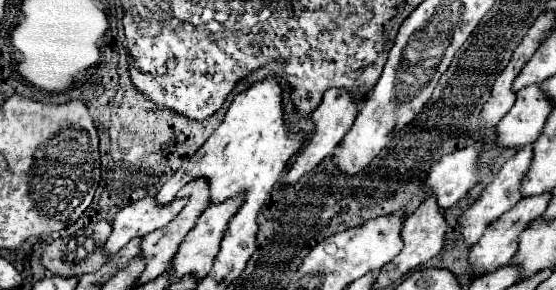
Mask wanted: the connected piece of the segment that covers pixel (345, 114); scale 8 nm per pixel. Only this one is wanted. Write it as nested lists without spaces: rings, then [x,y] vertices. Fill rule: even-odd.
[[[327,89],[323,95],[321,105],[313,111],[311,119],[313,119],[313,133],[307,139],[307,143],[301,149],[301,155],[297,155],[293,167],[289,169],[289,173],[283,177],[283,185],[295,185],[305,173],[313,171],[325,157],[333,155],[333,149],[339,145],[339,141],[343,139],[343,135],[351,129],[351,123],[355,121],[357,115],[357,103],[349,97],[349,93],[345,89]]]

